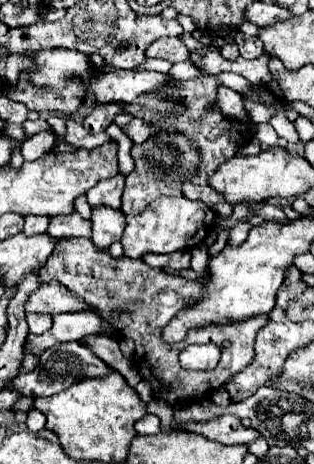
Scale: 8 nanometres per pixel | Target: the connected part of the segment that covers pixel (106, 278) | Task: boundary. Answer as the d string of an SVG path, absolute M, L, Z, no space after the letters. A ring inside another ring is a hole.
M67 239L67 249L55 249L55 253L49 255L49 261L39 273L41 283L59 281L69 291L83 297L89 305L93 305L103 319L109 319L111 325L125 337L135 341L133 361L137 369L141 371L143 381L147 381L155 393L157 399L163 399L169 405L195 401L217 387L221 387L229 377L245 369L249 361L253 359L253 337L257 335L257 329L265 325L267 315L253 317L241 325L213 325L205 329L193 329L187 333L183 343L177 345L165 345L161 339L161 329L165 321L171 321L171 317L177 315L177 311L189 307L195 299L201 299L203 285L199 281L187 281L179 275L165 273L161 269L153 269L141 259L127 259L119 257L113 259L109 251L95 249L91 239ZM173 295L175 301L165 301L163 297ZM121 313L121 315L111 315ZM193 343L215 343L221 347L221 361L213 371L187 371L179 365L179 353Z

